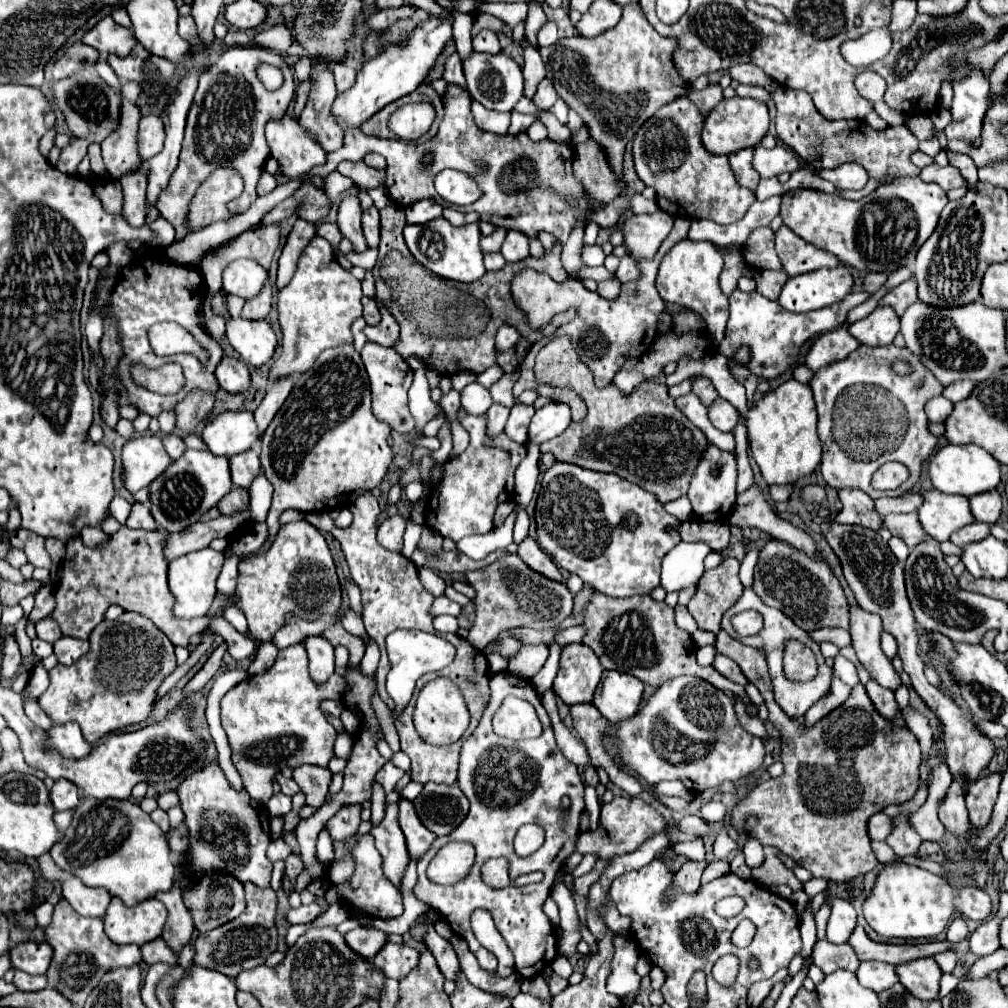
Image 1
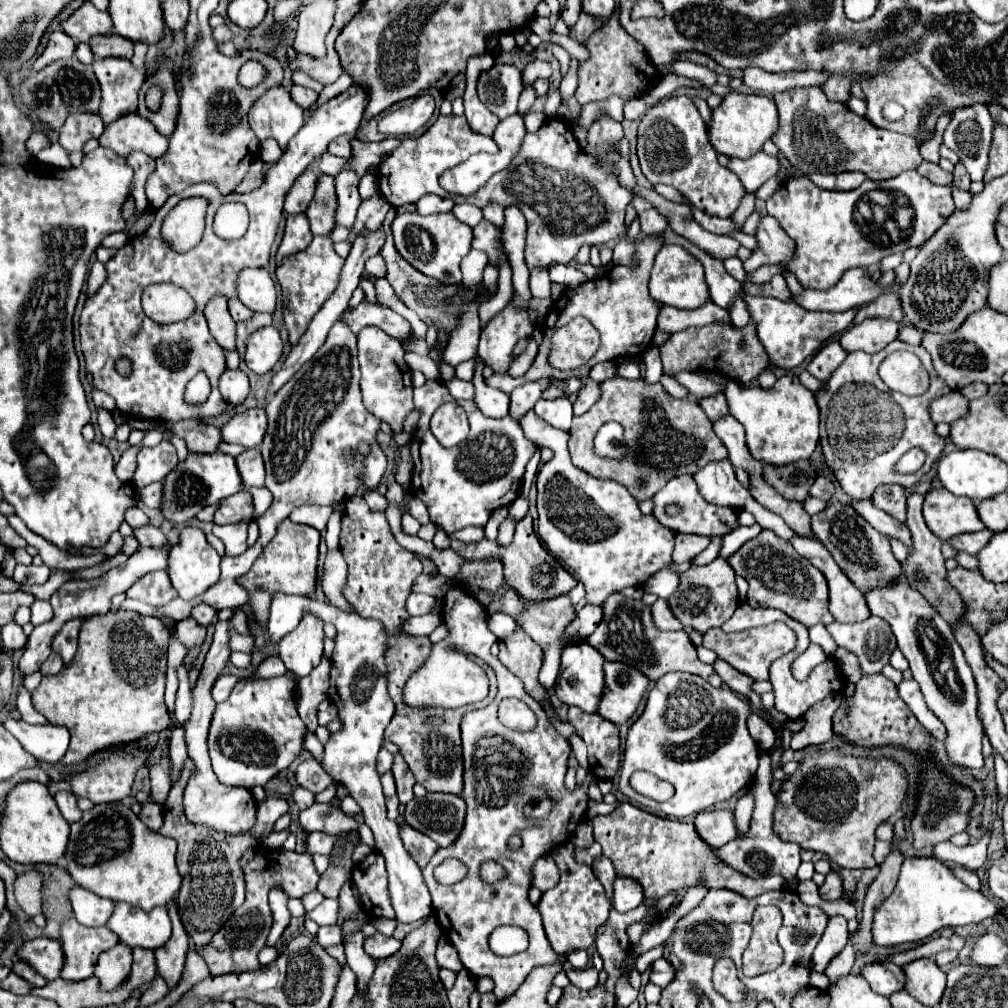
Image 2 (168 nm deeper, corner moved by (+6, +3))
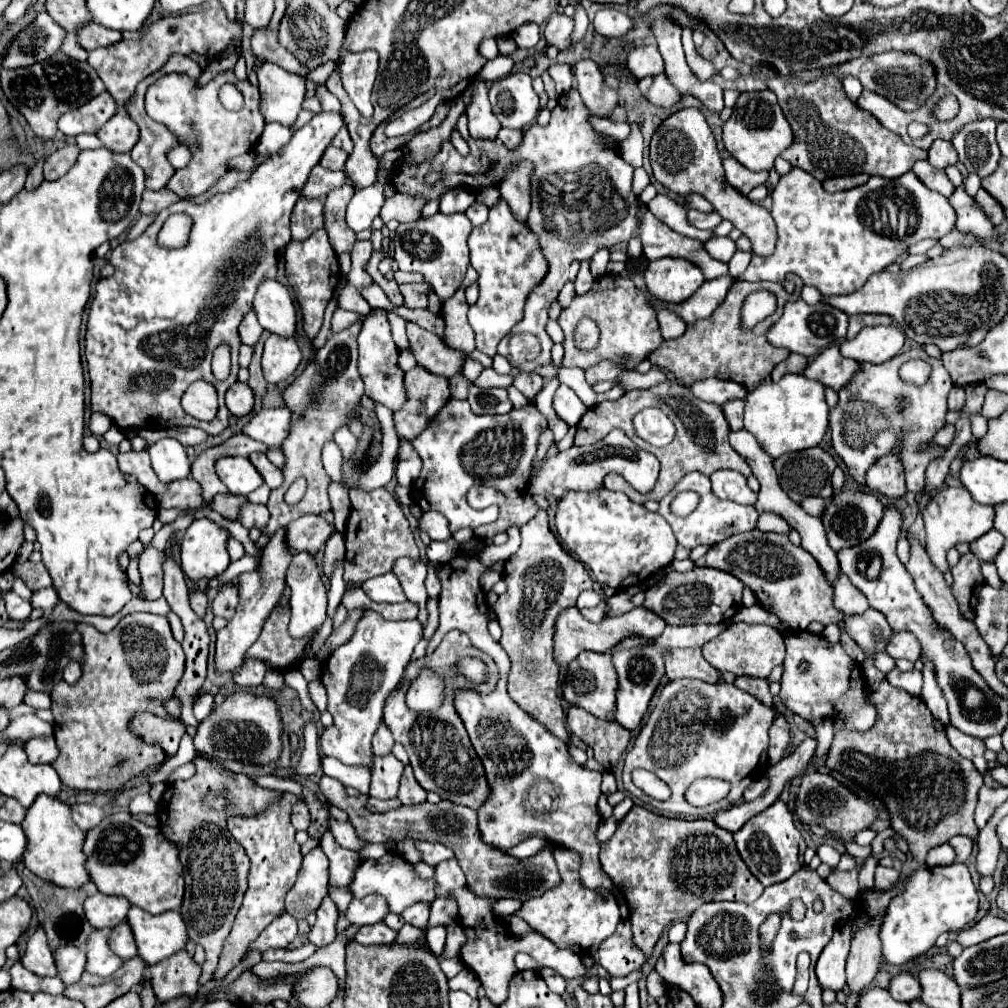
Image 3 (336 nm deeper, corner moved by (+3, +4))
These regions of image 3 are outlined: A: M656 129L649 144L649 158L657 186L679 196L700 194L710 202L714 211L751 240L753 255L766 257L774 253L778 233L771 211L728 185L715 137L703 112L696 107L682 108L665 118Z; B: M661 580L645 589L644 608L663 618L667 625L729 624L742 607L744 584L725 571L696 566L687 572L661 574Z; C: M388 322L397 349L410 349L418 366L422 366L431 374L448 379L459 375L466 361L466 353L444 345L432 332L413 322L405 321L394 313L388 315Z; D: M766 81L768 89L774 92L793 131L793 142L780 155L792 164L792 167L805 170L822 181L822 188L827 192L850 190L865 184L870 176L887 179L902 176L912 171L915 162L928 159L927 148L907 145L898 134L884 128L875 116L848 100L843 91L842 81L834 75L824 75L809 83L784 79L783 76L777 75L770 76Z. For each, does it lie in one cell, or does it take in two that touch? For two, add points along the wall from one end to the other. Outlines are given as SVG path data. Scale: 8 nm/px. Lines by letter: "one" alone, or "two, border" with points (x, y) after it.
A: one
B: one
C: two, border (406, 321), (405, 335), (410, 348)
D: two, border (870, 175), (859, 172), (827, 177), (822, 181)

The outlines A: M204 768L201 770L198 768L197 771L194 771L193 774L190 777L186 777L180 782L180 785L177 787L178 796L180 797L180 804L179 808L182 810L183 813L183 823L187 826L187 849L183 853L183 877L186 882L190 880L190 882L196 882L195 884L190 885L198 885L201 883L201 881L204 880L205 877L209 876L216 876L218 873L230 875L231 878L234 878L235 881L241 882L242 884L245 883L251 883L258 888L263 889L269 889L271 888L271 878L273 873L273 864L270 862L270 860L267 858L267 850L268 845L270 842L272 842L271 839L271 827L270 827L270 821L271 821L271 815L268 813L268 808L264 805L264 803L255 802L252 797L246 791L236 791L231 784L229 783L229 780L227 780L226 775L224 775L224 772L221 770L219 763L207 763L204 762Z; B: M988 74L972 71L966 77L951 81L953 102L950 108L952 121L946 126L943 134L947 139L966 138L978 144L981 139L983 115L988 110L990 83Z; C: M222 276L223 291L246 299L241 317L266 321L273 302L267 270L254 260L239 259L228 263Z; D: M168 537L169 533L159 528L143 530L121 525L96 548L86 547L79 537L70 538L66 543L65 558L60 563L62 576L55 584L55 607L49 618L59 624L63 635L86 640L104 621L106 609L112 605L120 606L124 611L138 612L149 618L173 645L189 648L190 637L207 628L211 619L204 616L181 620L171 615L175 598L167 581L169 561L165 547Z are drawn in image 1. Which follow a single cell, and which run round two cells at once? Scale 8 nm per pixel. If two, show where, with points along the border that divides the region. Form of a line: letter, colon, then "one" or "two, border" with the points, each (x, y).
A: one
B: one
C: two, border (267, 280), (257, 293), (246, 299)
D: one

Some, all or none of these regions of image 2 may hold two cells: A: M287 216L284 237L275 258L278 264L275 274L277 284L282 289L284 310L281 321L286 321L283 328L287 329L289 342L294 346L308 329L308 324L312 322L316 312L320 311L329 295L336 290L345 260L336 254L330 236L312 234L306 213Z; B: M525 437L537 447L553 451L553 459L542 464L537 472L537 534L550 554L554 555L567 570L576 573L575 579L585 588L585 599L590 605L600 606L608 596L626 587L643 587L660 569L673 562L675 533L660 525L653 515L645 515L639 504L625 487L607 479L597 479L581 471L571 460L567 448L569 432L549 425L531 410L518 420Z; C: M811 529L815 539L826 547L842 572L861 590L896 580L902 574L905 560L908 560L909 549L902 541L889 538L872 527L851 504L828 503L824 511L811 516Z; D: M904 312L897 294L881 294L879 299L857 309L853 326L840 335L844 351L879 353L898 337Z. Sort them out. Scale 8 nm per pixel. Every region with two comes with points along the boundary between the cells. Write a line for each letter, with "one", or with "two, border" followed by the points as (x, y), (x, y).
A: two, border (314, 236), (304, 248), (288, 254), (278, 265)
B: one
C: two, border (889, 538), (891, 551), (902, 565)
D: two, border (900, 323), (887, 318), (868, 317), (853, 325)

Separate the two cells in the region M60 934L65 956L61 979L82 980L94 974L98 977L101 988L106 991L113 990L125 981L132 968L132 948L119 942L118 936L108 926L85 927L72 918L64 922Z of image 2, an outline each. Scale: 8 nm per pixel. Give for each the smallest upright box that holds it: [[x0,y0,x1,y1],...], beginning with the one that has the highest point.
[[60,918,119,980],[94,942,132,991]]

